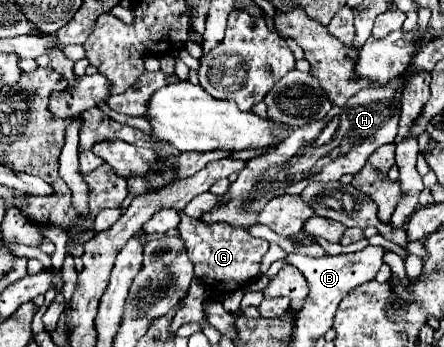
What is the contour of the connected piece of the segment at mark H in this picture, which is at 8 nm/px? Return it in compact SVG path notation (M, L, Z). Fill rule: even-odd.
M406 78L394 80L394 84L386 86L370 86L366 90L360 90L356 96L352 96L346 106L334 106L326 118L298 126L290 132L290 136L272 152L258 156L254 160L248 160L246 168L238 174L236 182L228 188L226 198L214 206L210 212L202 214L204 224L230 224L234 228L250 228L258 224L258 214L266 206L268 200L284 194L300 194L310 180L314 182L336 182L344 174L358 174L368 156L380 148L382 144L394 142L398 132L398 118L400 118L400 96L404 90ZM330 120L340 120L340 126L336 128L334 140L328 144L318 146L316 140L326 128Z

